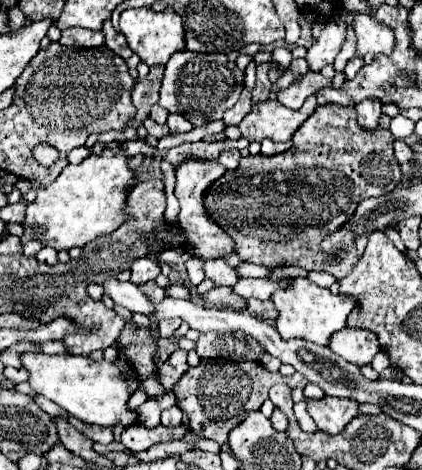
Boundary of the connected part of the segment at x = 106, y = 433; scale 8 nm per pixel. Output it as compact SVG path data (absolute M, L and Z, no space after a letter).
M68 418L68 422L80 430L84 436L88 436L90 440L94 442L100 442L100 444L110 444L114 440L114 434L112 434L112 428L104 428L104 426L92 426L92 424L86 424L86 422L80 422L78 418Z

